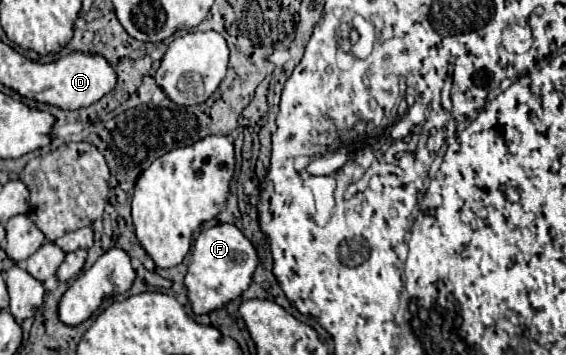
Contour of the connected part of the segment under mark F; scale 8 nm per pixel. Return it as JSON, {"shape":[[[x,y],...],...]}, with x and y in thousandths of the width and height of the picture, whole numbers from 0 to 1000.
{"shape":[[[382,631],[367,648],[357,648],[343,682],[339,738],[325,789],[343,885],[367,885],[420,839],[442,806],[452,749],[452,699],[413,631]]]}

